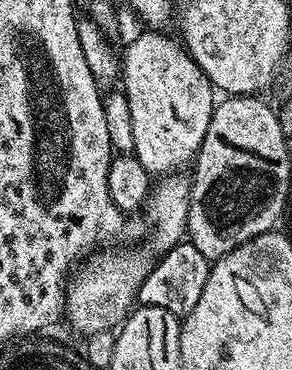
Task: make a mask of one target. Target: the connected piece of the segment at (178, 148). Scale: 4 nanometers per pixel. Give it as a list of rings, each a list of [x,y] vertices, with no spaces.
[[[144,30],[137,40],[132,40],[122,52],[122,91],[130,106],[130,118],[134,118],[134,155],[153,177],[175,173],[183,164],[191,165],[196,151],[206,138],[214,107],[214,89],[206,74],[192,61],[187,48],[179,39],[171,40],[160,30]]]

